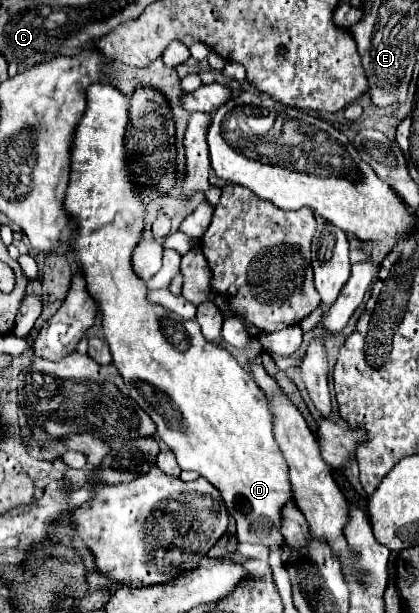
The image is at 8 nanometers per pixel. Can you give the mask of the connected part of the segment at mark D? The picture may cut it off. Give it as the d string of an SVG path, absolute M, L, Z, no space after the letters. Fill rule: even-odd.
M110 82L90 84L84 96L86 110L78 122L80 126L76 126L72 134L70 184L64 194L64 210L76 226L76 234L70 240L72 258L84 274L88 294L98 304L102 332L110 346L114 364L134 402L156 422L156 436L174 452L180 468L200 472L200 476L220 490L228 512L236 520L238 540L268 546L270 558L276 562L280 558L278 544L284 544L284 538L280 538L278 532L280 506L292 500L292 490L286 476L286 462L272 438L272 418L266 406L266 396L224 346L202 336L196 320L174 318L170 310L148 300L146 282L138 278L132 266L132 252L142 238L146 222L146 200L144 194L134 188L134 176L128 170L124 156L130 102L122 90Z

